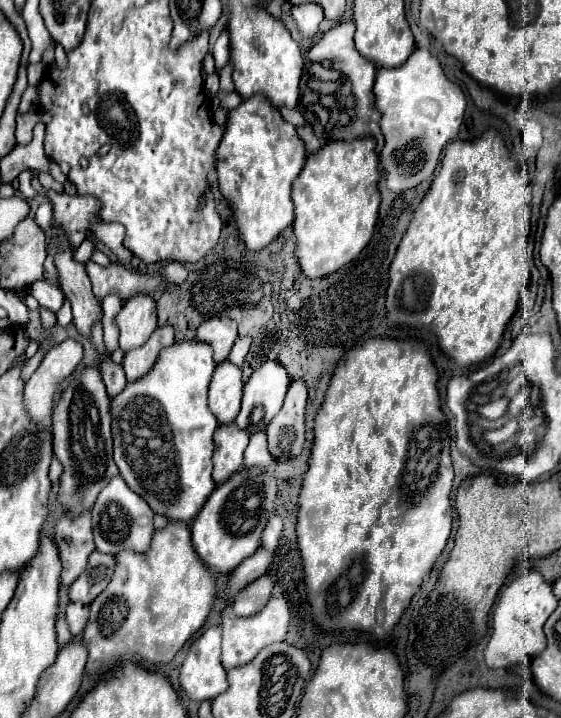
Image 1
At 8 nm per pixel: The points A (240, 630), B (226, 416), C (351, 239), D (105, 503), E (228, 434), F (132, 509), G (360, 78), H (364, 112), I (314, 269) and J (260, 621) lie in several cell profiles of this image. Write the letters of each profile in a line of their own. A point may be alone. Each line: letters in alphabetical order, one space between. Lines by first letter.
A J
B
C I
D F
E
G H

